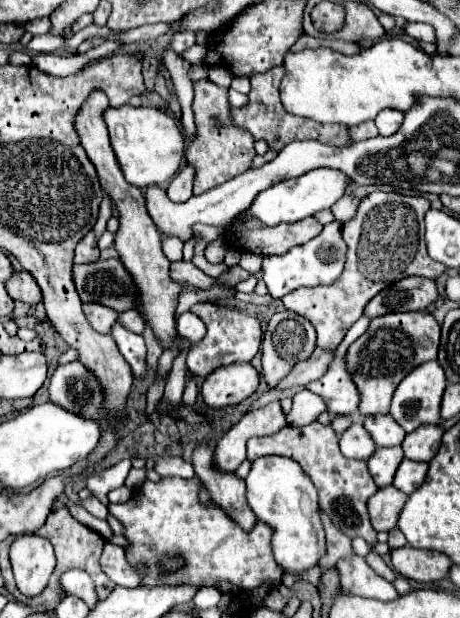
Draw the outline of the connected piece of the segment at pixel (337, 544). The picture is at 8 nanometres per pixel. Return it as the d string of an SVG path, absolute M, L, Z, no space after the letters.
M322 514L322 522L324 522L324 530L326 530L326 546L328 546L328 552L320 560L320 568L322 570L328 570L328 568L334 568L338 560L354 556L354 550L352 550L350 538L346 534L340 534L340 530L336 530L332 526L332 522L328 522L328 516L326 514Z

